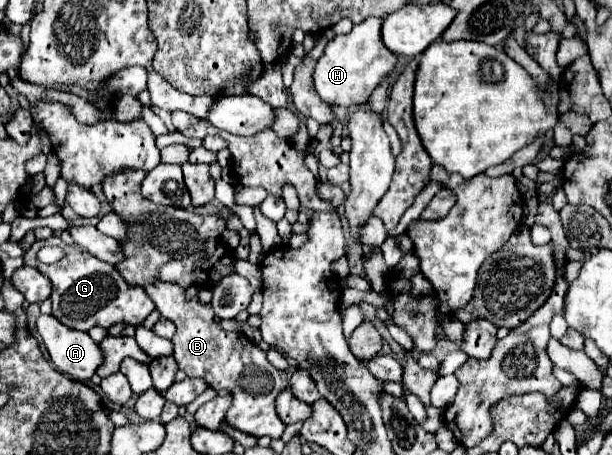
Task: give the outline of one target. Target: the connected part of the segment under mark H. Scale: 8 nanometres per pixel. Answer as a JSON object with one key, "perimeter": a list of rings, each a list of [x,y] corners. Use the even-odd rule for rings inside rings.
{"perimeter":[[[370,16],[362,24],[356,24],[350,34],[334,36],[328,42],[324,56],[318,60],[314,70],[316,92],[320,94],[322,100],[326,100],[332,106],[344,106],[344,108],[368,102],[374,88],[380,86],[380,82],[398,64],[398,56],[394,56],[394,52],[390,52],[384,46],[380,30],[382,30],[382,18]]]}

